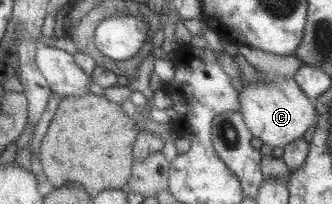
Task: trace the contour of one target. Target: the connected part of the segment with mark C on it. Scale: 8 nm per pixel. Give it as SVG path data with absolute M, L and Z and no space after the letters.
M256 71L253 80L238 93L240 114L248 127L253 141L273 147L288 145L302 137L306 129L315 122L315 108L312 100L306 97L292 77L268 78Z

